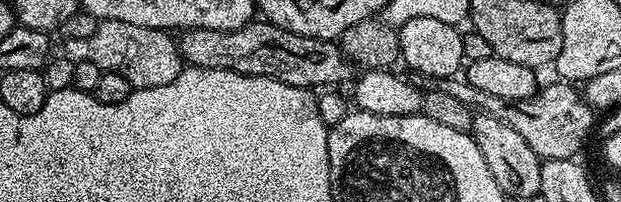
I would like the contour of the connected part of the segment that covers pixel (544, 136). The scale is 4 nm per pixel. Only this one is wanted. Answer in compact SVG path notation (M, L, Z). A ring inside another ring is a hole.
M460 78L453 79L446 90L463 104L481 112L488 112L494 118L506 122L506 126L518 130L518 134L526 138L526 146L530 146L530 150L534 150L534 154L540 157L541 161L571 160L577 155L575 152L587 142L597 113L577 89L576 92L572 89L575 87L571 83L555 83L548 84L545 88L543 85L530 100L503 100L494 94L478 90L473 84Z

